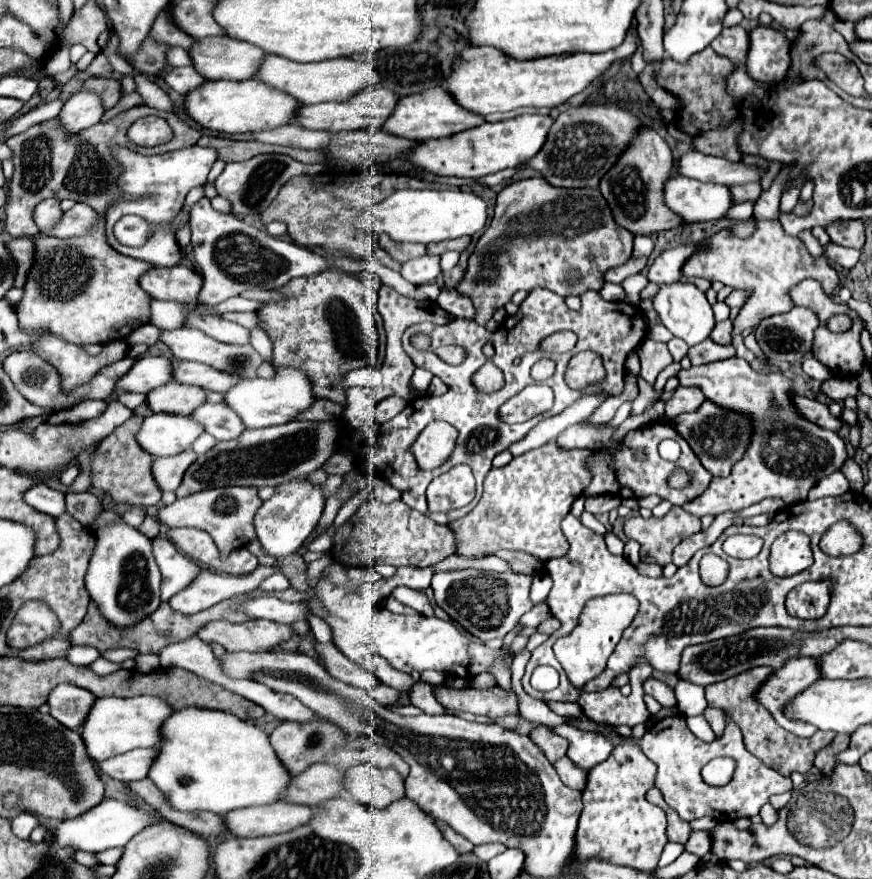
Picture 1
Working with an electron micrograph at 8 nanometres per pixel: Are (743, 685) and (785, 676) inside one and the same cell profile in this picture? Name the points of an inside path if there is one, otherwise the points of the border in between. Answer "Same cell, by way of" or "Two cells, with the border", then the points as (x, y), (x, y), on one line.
Two cells, with the border (774, 669), (774, 672), (770, 673), (770, 676), (766, 677), (766, 680), (763, 680), (757, 689), (754, 689), (753, 698), (766, 709)

